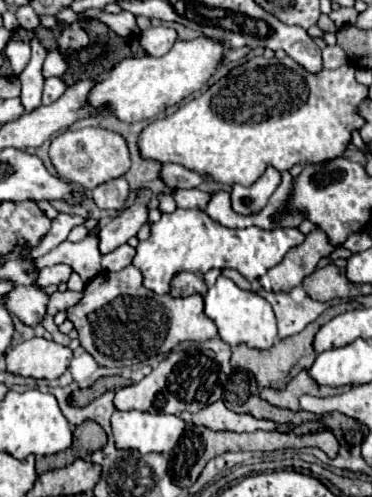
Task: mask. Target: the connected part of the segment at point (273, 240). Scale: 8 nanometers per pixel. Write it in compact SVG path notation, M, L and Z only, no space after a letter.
M175 209L173 213L161 215L161 219L151 225L149 239L137 245L133 265L143 273L143 285L163 295L169 293L171 279L181 271L205 275L213 267L237 269L249 281L259 279L271 267L275 267L289 249L301 245L303 239L305 235L299 229L277 229L277 231L265 231L257 227L227 229L215 223L201 209Z

